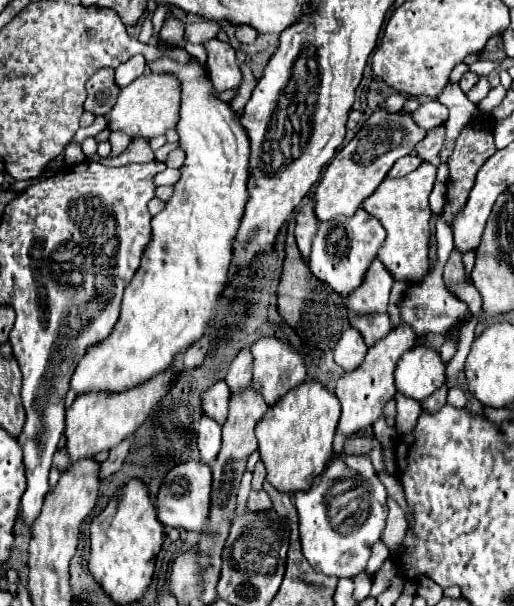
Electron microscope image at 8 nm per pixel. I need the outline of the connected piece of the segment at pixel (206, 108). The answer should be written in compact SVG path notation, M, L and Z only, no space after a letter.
M160 56L158 60L154 62L148 62L148 68L154 72L154 74L172 74L176 76L176 80L180 82L182 86L182 100L180 100L180 120L176 124L176 132L180 136L180 148L186 152L186 160L180 168L180 180L174 184L174 194L172 198L166 202L164 210L160 214L156 214L152 218L152 240L148 242L148 246L144 248L142 252L142 262L140 262L140 268L136 270L132 282L126 286L124 290L124 298L122 298L122 310L120 310L120 318L116 322L116 326L112 328L110 336L94 346L90 346L84 354L84 358L78 362L74 374L72 374L72 380L70 380L70 390L74 390L76 394L86 394L86 392L108 392L108 394L114 394L114 392L124 392L124 390L130 390L146 380L150 380L152 376L164 372L170 368L172 364L172 358L186 350L190 344L194 344L196 340L200 340L200 336L204 334L212 314L214 314L214 308L220 300L220 294L222 290L226 288L228 284L228 274L230 274L230 266L234 262L234 250L232 250L232 244L234 244L234 238L236 238L236 230L240 228L240 222L242 222L242 216L244 216L244 208L246 208L246 202L248 202L248 178L250 178L250 138L248 138L248 132L244 130L244 126L240 124L240 116L232 110L230 102L224 102L216 96L216 90L212 86L212 80L210 80L210 74L208 74L208 68L206 64L198 62L196 58L190 58L188 62L178 62L170 56Z

